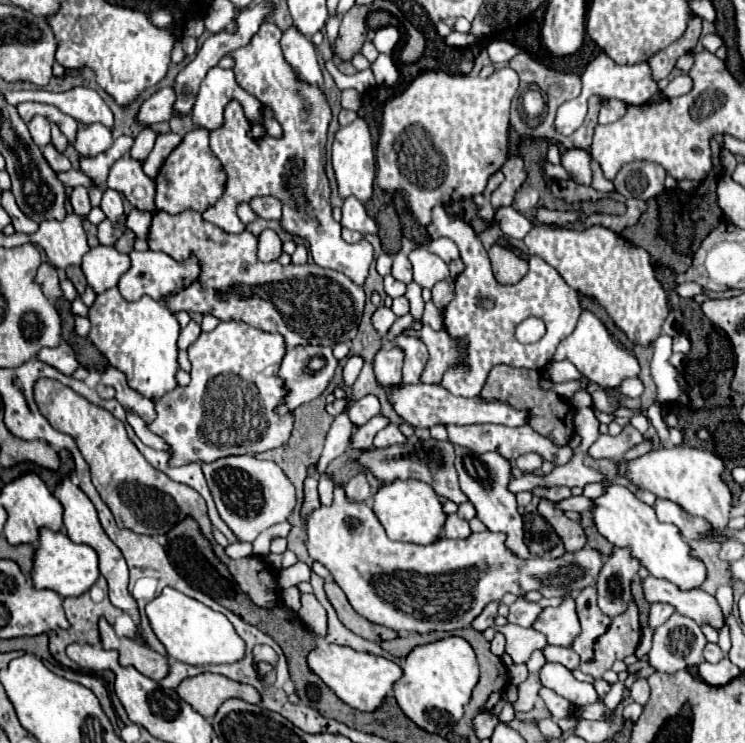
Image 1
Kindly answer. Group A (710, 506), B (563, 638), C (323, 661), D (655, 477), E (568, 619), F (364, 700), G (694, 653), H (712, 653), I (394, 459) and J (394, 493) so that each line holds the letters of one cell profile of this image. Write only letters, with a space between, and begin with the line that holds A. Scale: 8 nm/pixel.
A D
B E
C F
G
H
I
J

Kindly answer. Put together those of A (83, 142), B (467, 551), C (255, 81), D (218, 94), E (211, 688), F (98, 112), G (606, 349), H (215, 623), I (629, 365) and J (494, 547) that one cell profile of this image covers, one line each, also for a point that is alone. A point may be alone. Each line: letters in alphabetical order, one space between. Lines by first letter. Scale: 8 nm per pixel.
A
B J
C
D
E
F
G I
H

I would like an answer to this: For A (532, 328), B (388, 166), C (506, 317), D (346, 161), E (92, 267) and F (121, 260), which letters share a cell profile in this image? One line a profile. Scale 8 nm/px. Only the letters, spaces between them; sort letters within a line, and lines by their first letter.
A
B
C
D
E F

